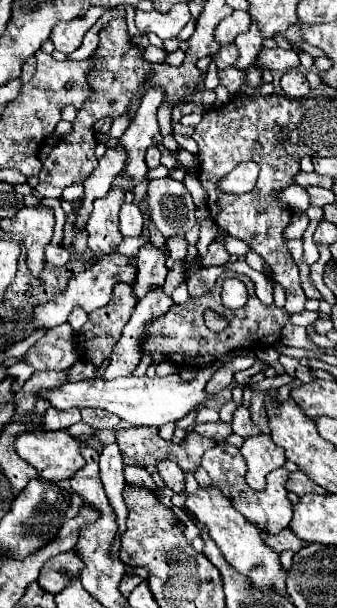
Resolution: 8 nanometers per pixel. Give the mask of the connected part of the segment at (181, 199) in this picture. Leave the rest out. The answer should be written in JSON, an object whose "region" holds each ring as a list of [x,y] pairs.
{"region":[[[173,178],[163,180],[151,180],[147,186],[147,210],[151,214],[151,222],[157,226],[157,230],[167,238],[183,236],[187,230],[195,226],[195,204],[191,194],[187,192],[183,182],[175,182]]]}

